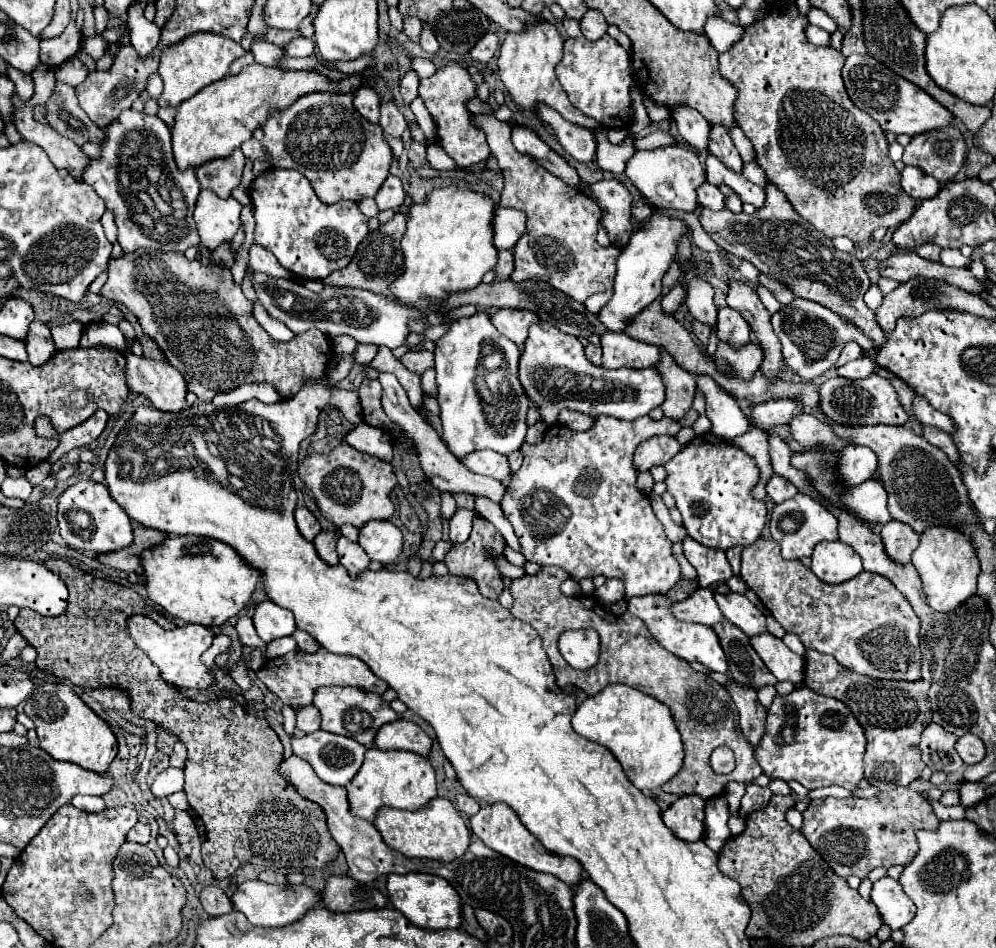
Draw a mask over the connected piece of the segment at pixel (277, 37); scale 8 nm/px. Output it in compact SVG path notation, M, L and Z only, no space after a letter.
M268 28L268 32L266 32L266 40L276 46L284 46L286 42L290 42L296 36L300 36L300 34L298 32L282 32L282 30L274 30L274 28Z

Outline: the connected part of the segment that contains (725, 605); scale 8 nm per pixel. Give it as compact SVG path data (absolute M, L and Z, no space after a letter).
M726 592L726 594L716 594L716 602L722 610L722 614L736 624L740 630L744 630L748 636L766 632L766 618L764 614L744 596L736 592Z

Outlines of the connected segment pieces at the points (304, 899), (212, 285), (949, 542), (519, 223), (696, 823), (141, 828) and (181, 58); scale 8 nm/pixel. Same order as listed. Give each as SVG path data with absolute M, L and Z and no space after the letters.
M250 880L250 882L242 882L230 900L234 904L234 910L242 912L252 924L264 926L264 928L280 928L280 926L298 922L308 910L312 910L322 900L322 894L304 884L288 888L288 886L266 884L260 880Z
M142 248L132 254L110 258L108 280L100 294L108 300L122 302L140 320L142 330L158 342L168 362L184 376L188 390L206 402L216 394L230 392L232 388L246 382L268 382L278 388L282 398L292 398L304 384L318 382L318 378L326 374L332 360L330 338L318 330L298 334L290 342L274 340L256 322L252 304L244 296L240 284L234 282L230 270L220 268L214 262L204 266L198 260L188 260L182 252L158 252Z
M930 526L930 530L920 536L920 546L912 554L912 564L922 578L926 604L932 610L952 612L976 594L980 562L970 542L966 542L966 538L962 538L962 534L958 534L956 530L950 530L946 526Z
M498 206L494 210L492 228L494 228L496 250L510 250L518 242L518 238L524 234L526 216L520 210Z
M682 796L662 812L662 820L684 842L698 842L704 836L704 800Z
M138 822L130 832L128 832L128 840L136 842L136 844L148 844L150 840L150 824Z
M210 32L190 34L182 42L164 46L160 54L160 66L158 66L158 74L164 80L164 92L158 98L158 104L160 106L180 106L184 100L198 94L204 86L220 80L222 76L228 76L228 66L232 64L232 60L244 54L246 50L238 42L230 38L222 38L218 34L210 34Z

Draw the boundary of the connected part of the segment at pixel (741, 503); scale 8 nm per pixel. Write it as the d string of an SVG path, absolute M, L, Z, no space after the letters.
M708 432L686 444L664 468L668 472L668 492L676 500L690 538L718 550L730 550L734 546L746 548L760 538L768 508L764 500L754 496L758 466L744 450Z

